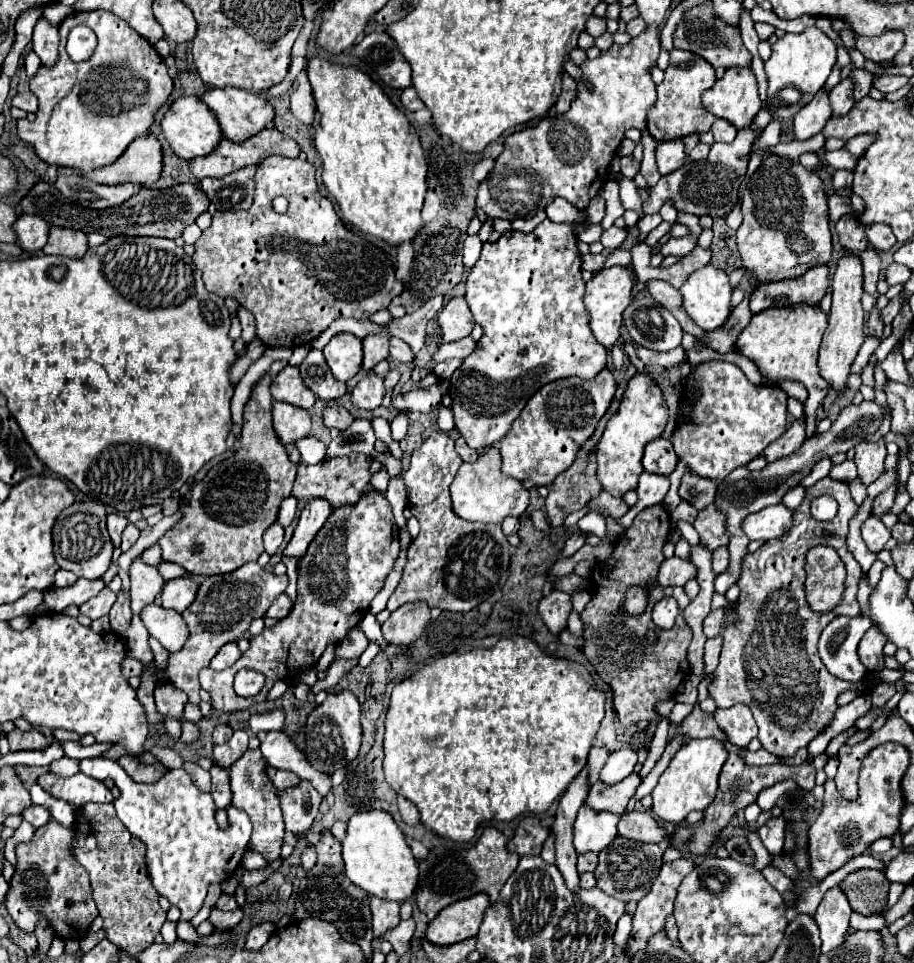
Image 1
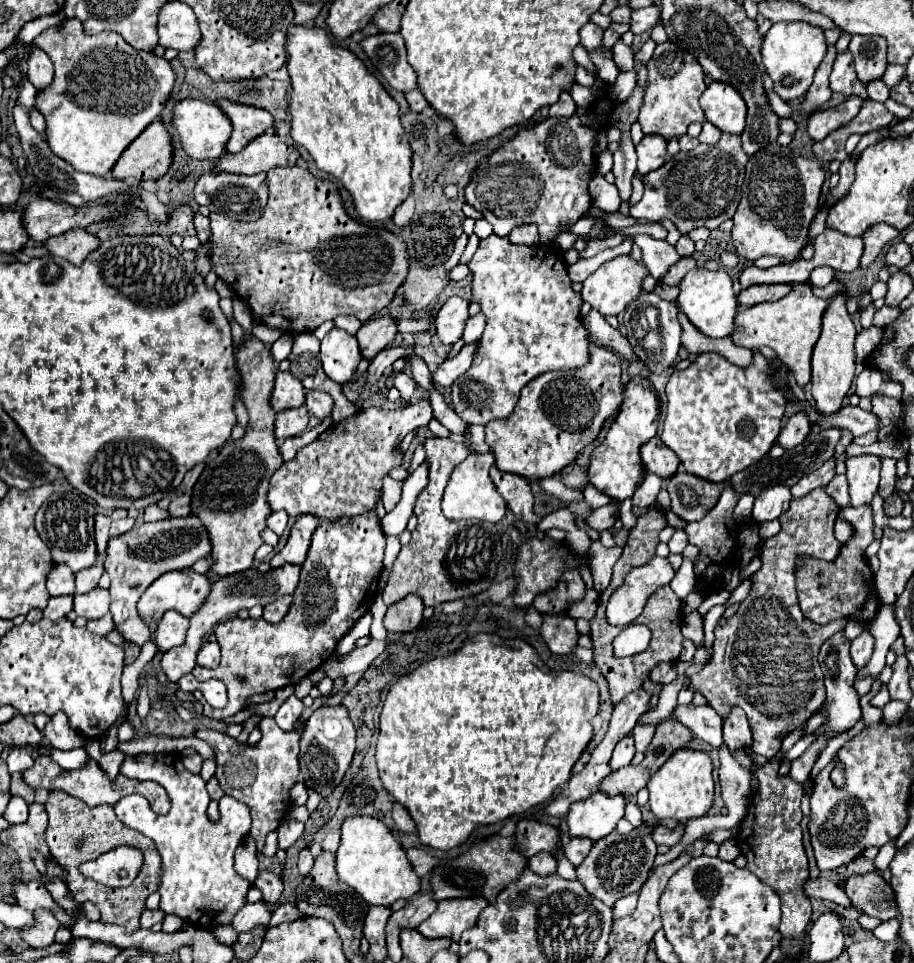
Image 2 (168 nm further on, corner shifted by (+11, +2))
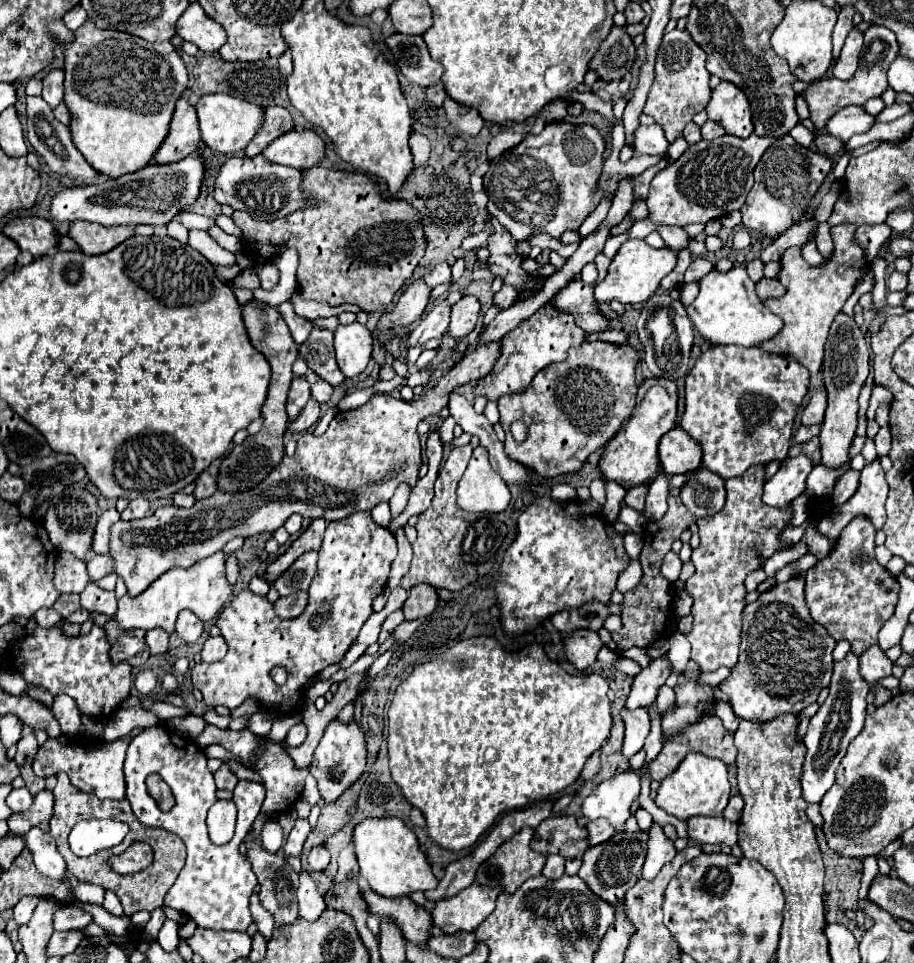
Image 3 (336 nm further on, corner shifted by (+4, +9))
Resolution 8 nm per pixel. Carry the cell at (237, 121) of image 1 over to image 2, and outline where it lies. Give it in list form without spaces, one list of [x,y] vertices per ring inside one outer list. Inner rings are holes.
[[[218,104],[220,108],[224,108],[226,116],[232,120],[234,132],[232,138],[228,140],[228,152],[236,154],[242,148],[246,148],[248,142],[252,142],[254,138],[258,138],[260,134],[272,130],[274,126],[274,116],[266,110],[260,108],[252,108],[246,104]]]

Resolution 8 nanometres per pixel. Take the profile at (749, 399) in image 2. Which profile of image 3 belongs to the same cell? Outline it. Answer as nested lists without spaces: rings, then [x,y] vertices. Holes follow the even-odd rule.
[[[715,345],[705,351],[689,375],[685,377],[685,411],[681,429],[703,449],[701,465],[723,479],[743,475],[751,465],[765,465],[769,461],[783,461],[787,457],[793,433],[793,419],[809,385],[809,373],[793,359],[767,353],[759,347]]]

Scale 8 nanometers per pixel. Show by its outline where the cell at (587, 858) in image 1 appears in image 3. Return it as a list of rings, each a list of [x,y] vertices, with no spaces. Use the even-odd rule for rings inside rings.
[[[597,819],[597,821],[587,823],[587,833],[589,833],[589,845],[593,847],[607,841],[615,833],[615,829],[605,819]]]

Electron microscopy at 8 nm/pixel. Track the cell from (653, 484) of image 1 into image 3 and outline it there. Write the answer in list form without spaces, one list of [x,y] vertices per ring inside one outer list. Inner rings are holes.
[[[661,473],[661,475],[649,485],[649,493],[647,493],[647,501],[645,501],[645,511],[643,511],[643,515],[645,515],[649,521],[663,517],[663,513],[667,511],[667,495],[669,495],[669,477],[667,477],[665,473]]]

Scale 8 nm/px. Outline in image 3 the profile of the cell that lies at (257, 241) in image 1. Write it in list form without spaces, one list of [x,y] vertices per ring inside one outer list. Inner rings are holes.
[[[315,165],[311,169],[303,169],[303,193],[307,193],[305,209],[297,209],[287,217],[275,221],[255,221],[245,211],[235,211],[233,221],[241,229],[241,243],[247,257],[255,267],[261,267],[273,261],[287,249],[297,249],[299,267],[297,267],[297,285],[299,293],[305,301],[329,303],[331,307],[353,303],[359,309],[373,313],[385,311],[391,303],[393,295],[403,287],[403,283],[413,275],[413,269],[419,265],[425,253],[423,225],[413,207],[405,201],[383,199],[375,183],[363,173],[347,173],[325,169]]]

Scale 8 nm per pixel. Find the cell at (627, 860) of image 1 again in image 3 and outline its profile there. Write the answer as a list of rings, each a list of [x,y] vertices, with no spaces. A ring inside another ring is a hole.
[[[649,831],[615,833],[615,837],[611,837],[609,841],[587,849],[587,853],[583,855],[583,865],[581,865],[577,875],[583,881],[587,881],[589,889],[595,895],[599,895],[607,903],[615,905],[617,901],[621,901],[625,897],[625,893],[639,879],[641,869],[643,869],[643,861],[645,861],[645,855],[647,855],[647,841],[649,841]]]

